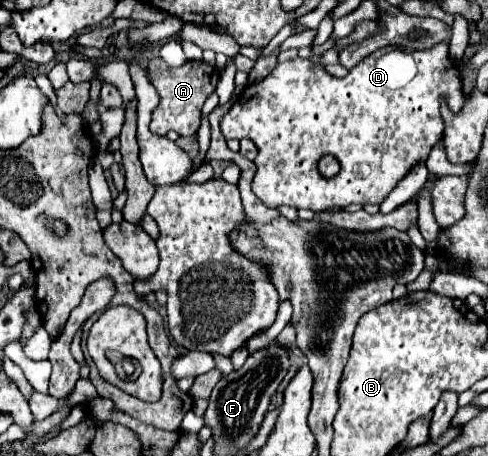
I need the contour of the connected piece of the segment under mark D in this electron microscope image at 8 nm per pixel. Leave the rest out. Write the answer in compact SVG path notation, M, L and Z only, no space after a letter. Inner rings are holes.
M446 42L430 50L406 54L386 48L376 50L356 64L348 76L338 80L330 76L322 64L312 68L310 60L294 58L278 64L260 84L244 88L236 104L220 120L220 130L224 138L250 138L256 144L258 156L254 160L256 174L252 190L270 208L286 204L322 212L348 204L382 204L396 182L402 180L410 168L426 162L432 146L442 138L444 124L438 110L442 94L448 96L450 110L458 114L464 106L462 76L448 56ZM326 154L332 154L340 162L338 176L324 178L318 172L318 162Z

